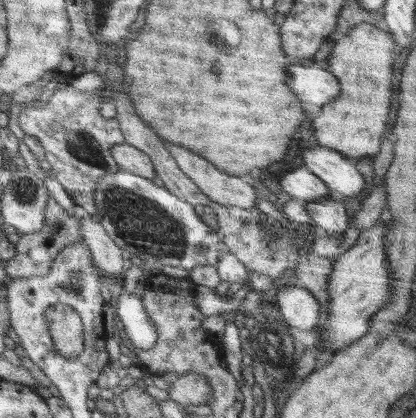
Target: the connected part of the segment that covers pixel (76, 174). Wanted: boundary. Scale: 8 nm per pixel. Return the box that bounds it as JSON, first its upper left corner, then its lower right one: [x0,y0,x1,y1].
[18,83,125,216]

